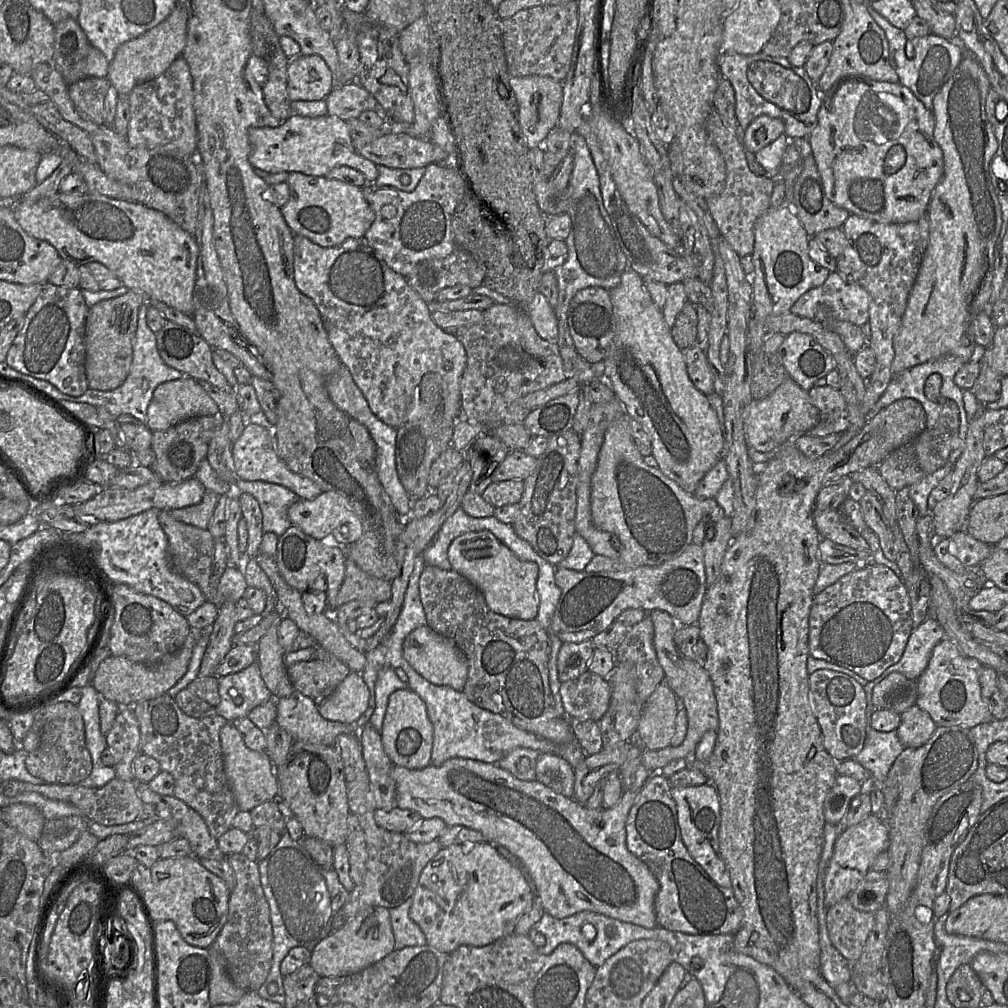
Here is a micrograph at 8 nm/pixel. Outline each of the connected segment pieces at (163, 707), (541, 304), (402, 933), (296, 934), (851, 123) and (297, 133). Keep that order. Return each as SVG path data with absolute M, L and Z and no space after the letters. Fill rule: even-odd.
M167 693L154 699L137 702L132 706L132 709L139 723L140 751L157 760L161 770L172 775L174 779L173 796L194 809L203 818L210 834L217 840L232 828L232 821L240 811L224 773L219 737L220 729L228 721L217 714L205 718L190 717Z
M537 293L524 310L530 317L538 335L550 342L558 341L558 321L554 308L541 293Z
M410 897L396 908L389 909L394 934L394 950L405 947L424 946L427 941L420 927L409 916L413 898Z
M286 832L281 834L280 841L270 854L263 860L258 861L258 870L261 886L270 909L270 919L273 932L273 955L268 976L261 987L257 990L257 993L263 999L284 1006L284 977L280 973L281 962L292 948L304 947L312 951L320 941L332 933L331 927L333 919L347 902L350 892L348 892L340 883L338 875L333 868L324 869L319 866L304 848L302 840L294 841ZM272 982L276 982L279 987L276 995L270 995L268 993L268 986Z
M865 77L840 80L822 94L817 124L807 140L827 198L850 214L886 224L917 221L927 214L937 183L943 176L943 153L934 139L932 111L900 83L874 81Z
M293 113L278 127L250 128L248 136L251 144L250 164L255 169L261 169L267 173L298 172L313 176L326 176L336 167L348 166L360 171L365 176L367 183L374 183L379 175L377 165L363 157L354 147L348 123L337 116L305 117Z

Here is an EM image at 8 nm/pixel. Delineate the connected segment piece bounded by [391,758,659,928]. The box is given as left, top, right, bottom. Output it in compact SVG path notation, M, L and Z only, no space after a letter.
M451 758L445 761L441 766L435 767L429 765L423 769L407 769L400 766L393 766L391 777L396 783L396 800L397 808L404 810L412 810L417 812L423 819L440 818L447 826L465 826L473 830L479 831L484 835L488 843L495 846L506 848L513 856L515 856L525 871L528 872L536 898L540 901L544 912L551 916L562 919L581 911L591 911L603 914L623 922L629 922L640 925L645 928L654 928L657 925L656 913L654 908L655 897L659 889L656 877L650 871L648 866L633 855L626 845L626 820L631 807L634 805L638 797L639 790L623 791L619 802L616 806L609 809L587 809L584 805L576 800L565 797L556 793L544 784L534 781L524 781L516 778L510 772L502 769L498 764L480 762L466 758Z

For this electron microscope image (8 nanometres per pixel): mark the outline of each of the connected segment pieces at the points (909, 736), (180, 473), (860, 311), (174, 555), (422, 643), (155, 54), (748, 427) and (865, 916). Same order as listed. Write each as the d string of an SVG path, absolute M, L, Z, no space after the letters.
M913 705L900 714L897 734L905 748L918 748L928 742L937 727L928 712Z
M218 411L212 416L192 417L166 430L153 431L151 449L156 459L151 469L164 482L181 482L194 477L201 462L207 457L209 442L220 423Z
M838 271L830 272L827 280L803 294L791 307L794 315L825 324L834 320L851 322L860 328L869 320L870 294L860 285L847 281Z
M159 511L158 521L167 537L167 562L170 569L196 584L206 601L212 602L217 589L217 581L213 582L212 576L215 539L208 529L178 521L170 516L169 511Z
M428 625L414 630L405 638L403 656L413 669L430 683L463 691L468 675L465 656L452 640L438 634Z
M177 5L170 15L143 35L122 44L109 63L108 80L118 94L129 96L140 83L162 75L184 50L187 39L187 14Z
M787 376L769 396L752 400L744 421L745 442L748 448L760 452L774 451L787 440L807 433L818 420L819 410L811 402L808 391Z
M847 897L827 909L826 923L834 947L852 965L861 956L874 925L874 913L855 909Z

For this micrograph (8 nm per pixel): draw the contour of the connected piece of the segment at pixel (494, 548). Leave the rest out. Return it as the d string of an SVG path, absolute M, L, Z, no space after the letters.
M490 531L467 532L456 537L449 546L452 570L463 575L483 594L487 606L495 613L521 620L534 620L538 612L536 582L538 565L519 559Z

